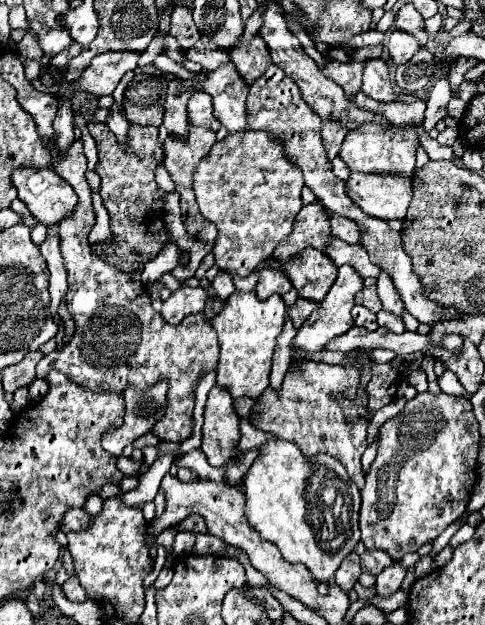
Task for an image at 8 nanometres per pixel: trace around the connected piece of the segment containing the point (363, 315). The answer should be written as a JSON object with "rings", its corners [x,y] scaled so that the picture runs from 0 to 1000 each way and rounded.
{"rings":[[[734,488],[726,494],[726,507],[730,507],[730,520],[742,520],[742,523],[755,523],[755,526],[775,526],[779,517],[775,517],[775,501]]]}

